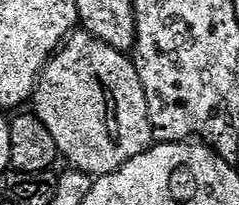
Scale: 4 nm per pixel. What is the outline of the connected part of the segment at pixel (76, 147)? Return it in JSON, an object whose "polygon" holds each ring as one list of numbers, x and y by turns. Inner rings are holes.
{"polygon":[[83,29,76,30,43,66,35,85,34,103,33,114,53,137,60,156,68,159,74,170,83,171,86,175,98,177,113,173,152,146,147,98,134,62,124,52,111,48]]}

